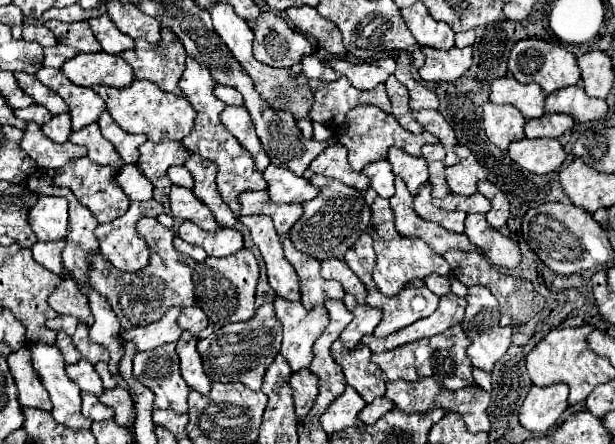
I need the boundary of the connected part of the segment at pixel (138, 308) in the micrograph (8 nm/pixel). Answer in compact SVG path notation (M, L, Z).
M141 218L137 222L139 234L147 240L151 250L151 264L135 274L121 272L109 260L97 252L93 258L89 258L89 284L93 290L99 290L99 294L111 304L113 312L121 320L123 330L131 330L137 326L147 326L151 322L157 322L171 306L193 306L195 294L193 294L193 266L197 264L191 256L181 254L173 248L173 236L175 232L171 228L161 226L155 218Z

